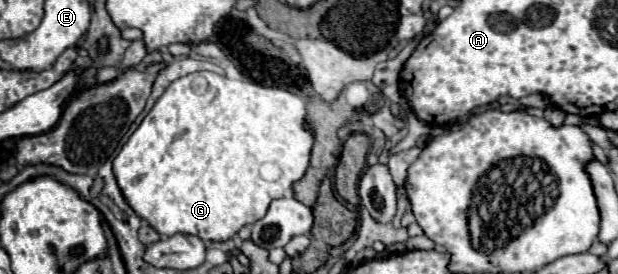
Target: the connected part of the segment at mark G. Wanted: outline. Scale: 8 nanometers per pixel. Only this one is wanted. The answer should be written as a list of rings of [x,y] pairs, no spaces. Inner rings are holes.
[[[199,71],[167,87],[113,159],[113,173],[129,207],[159,235],[191,233],[203,241],[227,241],[241,227],[259,221],[273,199],[291,193],[291,185],[309,167],[311,147],[313,133],[305,127],[305,101],[299,95]]]

